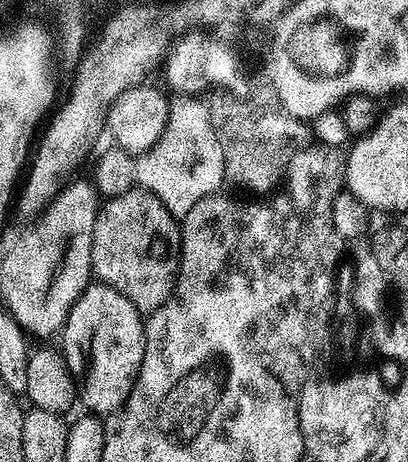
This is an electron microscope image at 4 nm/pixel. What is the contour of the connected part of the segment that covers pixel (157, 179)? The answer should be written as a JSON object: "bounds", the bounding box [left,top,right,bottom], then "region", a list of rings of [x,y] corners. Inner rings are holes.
{"bounds":[136,99,225,219],"region":[[[186,99],[179,100],[168,114],[168,126],[160,136],[160,141],[148,153],[136,157],[136,183],[168,208],[173,218],[182,219],[203,197],[210,197],[225,184],[224,167],[196,169],[196,159],[186,159]]]}

